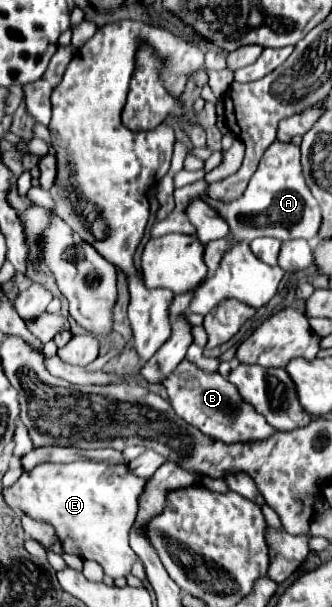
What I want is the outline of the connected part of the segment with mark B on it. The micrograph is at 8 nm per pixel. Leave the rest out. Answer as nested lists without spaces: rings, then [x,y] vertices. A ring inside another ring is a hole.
[[[182,361],[164,381],[168,391],[170,405],[174,411],[190,425],[198,427],[204,435],[210,435],[216,441],[246,441],[246,439],[264,439],[274,433],[274,427],[262,419],[248,403],[242,403],[236,387],[230,385],[220,373],[206,373],[196,365]]]

